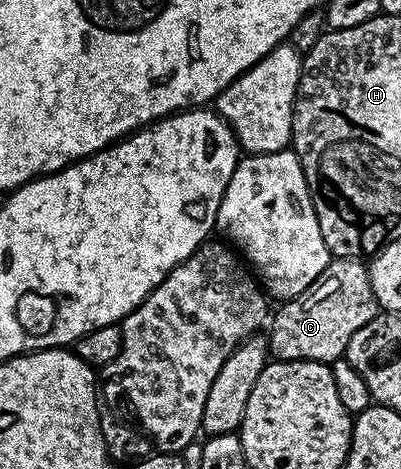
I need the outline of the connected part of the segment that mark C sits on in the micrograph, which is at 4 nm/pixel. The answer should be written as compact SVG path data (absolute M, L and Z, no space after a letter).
M336 257L330 258L321 278L313 286L294 299L284 300L278 307L281 308L278 311L276 308L267 334L270 356L277 361L310 359L330 365L344 356L347 341L379 313L368 266L361 259Z

